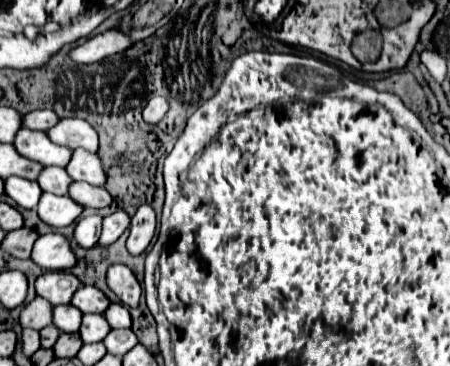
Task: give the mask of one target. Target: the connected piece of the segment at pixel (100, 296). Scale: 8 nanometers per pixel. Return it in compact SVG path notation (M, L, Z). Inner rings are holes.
M85 285L81 287L81 291L77 291L77 295L73 295L71 303L83 313L105 313L111 305L111 299L101 289Z

